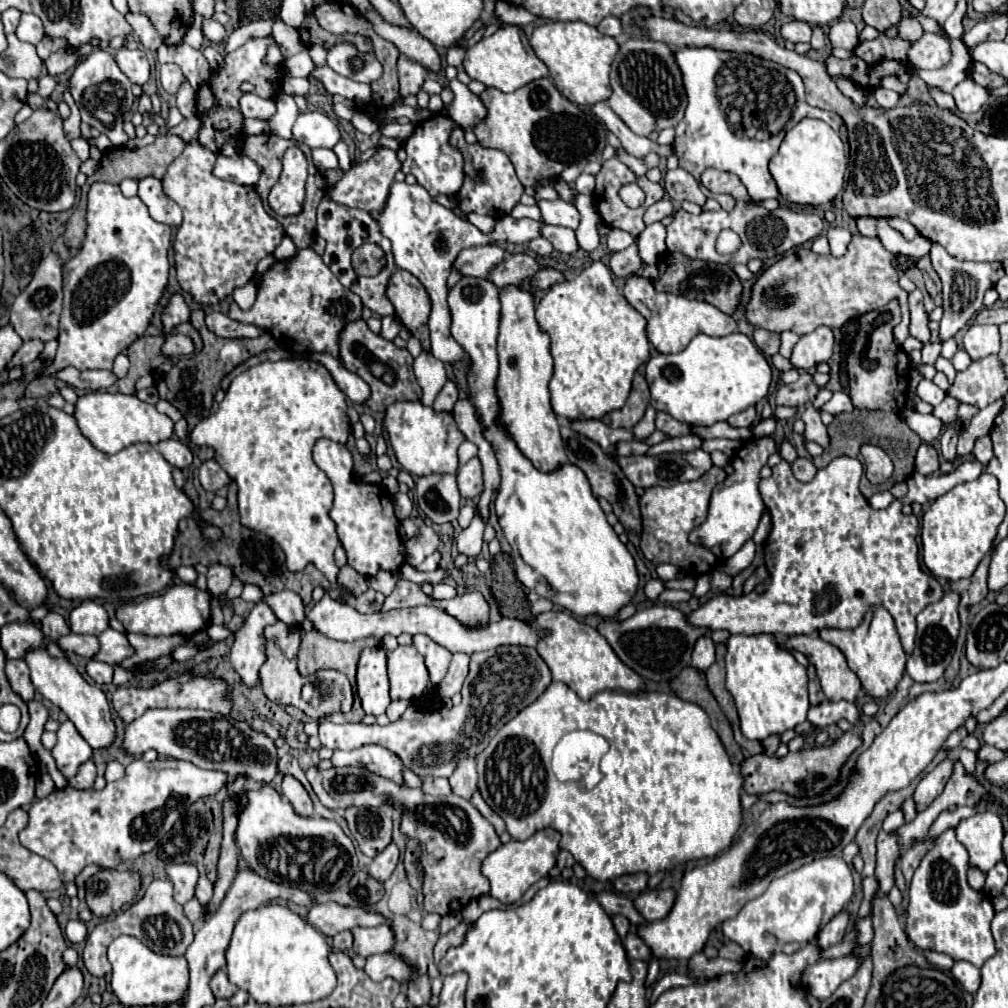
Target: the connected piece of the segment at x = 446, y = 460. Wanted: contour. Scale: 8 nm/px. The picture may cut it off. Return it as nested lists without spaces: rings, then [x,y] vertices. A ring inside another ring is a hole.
[[[396,401],[386,409],[384,427],[390,435],[390,445],[398,463],[408,473],[418,477],[430,473],[456,473],[456,449],[464,441],[464,435],[458,431],[452,415],[438,413],[432,407],[422,405],[420,401]]]

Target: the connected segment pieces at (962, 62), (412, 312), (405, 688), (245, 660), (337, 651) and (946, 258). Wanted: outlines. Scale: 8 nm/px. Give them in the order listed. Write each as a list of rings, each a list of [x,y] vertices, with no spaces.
[[[944,33],[944,37],[948,39],[950,49],[952,49],[950,63],[940,67],[940,69],[934,69],[934,71],[920,71],[920,69],[912,67],[912,75],[916,73],[930,87],[936,87],[936,89],[940,89],[944,93],[950,93],[960,81],[964,81],[968,77],[968,69],[970,69],[972,59],[970,59],[970,53],[968,53],[968,49],[964,47],[962,41],[956,41],[956,39],[948,37],[946,33]]]
[[[396,269],[388,279],[388,299],[396,309],[396,317],[408,331],[422,341],[424,351],[430,349],[426,321],[430,315],[430,299],[424,285],[404,269]]]
[[[398,647],[388,653],[388,677],[392,699],[412,699],[424,695],[430,685],[424,657],[416,647]]]
[[[260,601],[250,611],[244,625],[238,631],[234,631],[234,645],[232,645],[230,663],[246,685],[258,683],[258,669],[266,661],[264,629],[268,625],[274,625],[276,621],[278,619],[272,613],[270,605],[266,601]]]
[[[306,631],[302,635],[302,643],[300,643],[300,651],[298,651],[298,671],[302,675],[312,675],[318,669],[336,669],[346,673],[354,692],[353,710],[356,710],[353,719],[353,713],[348,713],[348,723],[361,722],[365,716],[361,701],[357,695],[356,689],[356,665],[358,665],[358,657],[360,651],[366,645],[378,645],[378,641],[374,637],[368,639],[360,639],[360,641],[352,641],[352,643],[344,643],[344,641],[334,641],[324,637],[318,631]]]
[[[932,243],[930,249],[932,257],[932,267],[942,279],[942,297],[944,297],[944,317],[940,321],[940,339],[946,341],[954,337],[962,327],[966,327],[976,311],[982,307],[982,299],[986,289],[994,287],[996,281],[1004,275],[1004,265],[1002,263],[972,263],[972,261],[958,261],[952,255],[946,253],[942,245]]]

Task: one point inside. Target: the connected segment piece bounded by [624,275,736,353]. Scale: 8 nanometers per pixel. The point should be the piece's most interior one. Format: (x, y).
(673, 320)

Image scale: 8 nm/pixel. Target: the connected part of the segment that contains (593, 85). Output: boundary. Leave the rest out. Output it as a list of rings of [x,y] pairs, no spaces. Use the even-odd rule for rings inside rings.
[[[584,21],[544,23],[544,25],[538,25],[534,29],[534,33],[530,35],[530,45],[532,45],[536,57],[542,59],[544,65],[548,67],[556,89],[568,101],[572,101],[576,105],[592,105],[592,103],[598,103],[598,101],[606,101],[610,97],[612,89],[610,89],[610,83],[608,83],[608,73],[610,73],[610,63],[612,63],[614,55],[618,53],[618,43],[612,37],[602,35],[596,27],[592,27],[592,25],[584,23]]]

